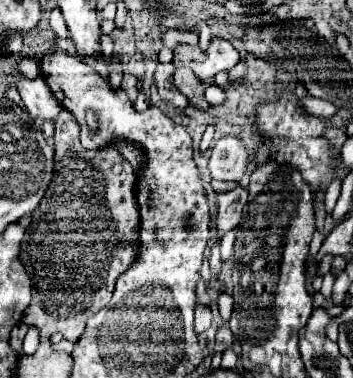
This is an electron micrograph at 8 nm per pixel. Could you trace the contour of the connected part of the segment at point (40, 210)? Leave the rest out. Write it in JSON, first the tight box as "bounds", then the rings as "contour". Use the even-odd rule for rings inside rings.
{"bounds":[21,110,139,342],"contour":[[[63,110],[55,122],[55,162],[49,188],[33,212],[33,220],[21,242],[21,262],[33,282],[33,300],[25,310],[23,322],[37,326],[41,338],[49,338],[61,332],[65,340],[77,342],[85,330],[85,322],[101,306],[105,306],[113,294],[117,278],[133,264],[133,250],[125,246],[129,242],[129,226],[139,222],[139,206],[133,192],[135,174],[133,168],[113,148],[85,150],[79,142],[79,124]]]}

